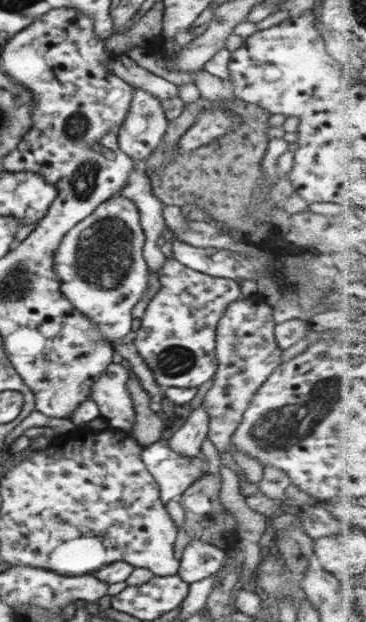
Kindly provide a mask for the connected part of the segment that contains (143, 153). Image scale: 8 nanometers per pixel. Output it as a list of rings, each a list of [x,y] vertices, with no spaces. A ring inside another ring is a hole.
[[[133,88],[133,100],[120,125],[117,143],[124,154],[144,163],[162,144],[169,122],[160,101],[144,90]]]

